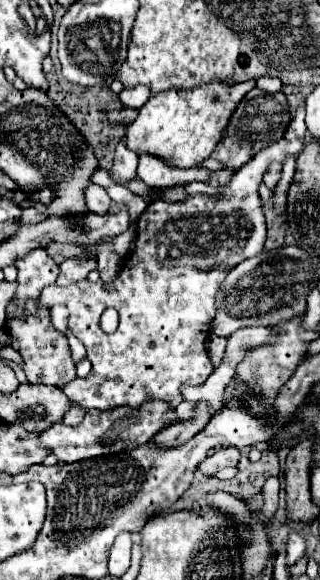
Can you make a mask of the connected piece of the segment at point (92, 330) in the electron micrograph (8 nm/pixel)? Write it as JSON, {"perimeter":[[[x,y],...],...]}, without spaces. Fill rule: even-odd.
{"perimeter":[[[300,105],[284,133],[284,137],[276,143],[270,143],[266,149],[258,151],[242,169],[238,169],[232,181],[224,187],[224,195],[208,197],[208,195],[190,195],[184,203],[164,203],[156,201],[146,207],[140,215],[140,231],[136,233],[136,245],[132,257],[124,261],[124,267],[130,271],[120,271],[108,283],[90,283],[88,279],[72,283],[68,287],[52,285],[46,287],[40,301],[48,307],[62,303],[70,311],[68,327],[72,333],[84,343],[86,357],[92,363],[92,371],[88,377],[64,385],[66,397],[84,409],[100,409],[108,411],[120,405],[142,405],[146,395],[168,401],[172,407],[182,403],[182,387],[186,385],[204,385],[204,381],[214,373],[214,367],[206,353],[206,339],[210,335],[210,323],[214,319],[214,295],[224,281],[226,273],[248,257],[258,255],[264,249],[266,241],[266,221],[260,209],[258,185],[262,183],[262,175],[272,161],[284,161],[286,157],[296,157],[304,147],[304,105]],[[106,307],[114,307],[118,311],[119,325],[114,335],[108,335],[100,329],[100,315]]]}

